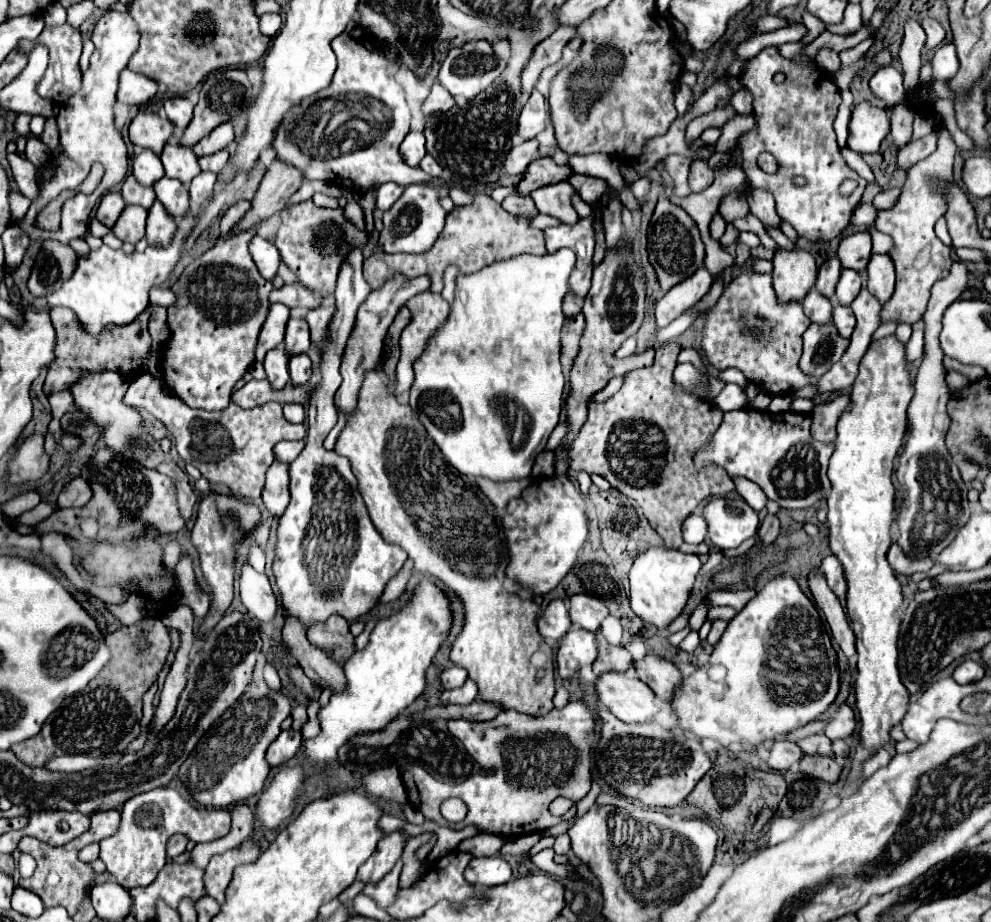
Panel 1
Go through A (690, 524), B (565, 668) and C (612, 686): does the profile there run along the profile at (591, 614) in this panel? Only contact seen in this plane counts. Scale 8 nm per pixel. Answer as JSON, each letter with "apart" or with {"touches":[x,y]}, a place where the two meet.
{"A":"apart","B":{"touches":[586,629]},"C":"apart"}

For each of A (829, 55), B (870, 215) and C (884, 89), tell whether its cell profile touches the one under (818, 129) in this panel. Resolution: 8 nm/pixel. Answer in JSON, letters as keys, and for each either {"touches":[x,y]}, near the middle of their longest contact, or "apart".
{"A":{"touches":[822,67]},"B":{"touches":[853,212]},"C":"apart"}

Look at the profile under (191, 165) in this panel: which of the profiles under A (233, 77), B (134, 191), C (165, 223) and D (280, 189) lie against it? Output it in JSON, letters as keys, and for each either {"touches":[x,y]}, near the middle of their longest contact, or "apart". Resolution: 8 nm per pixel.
{"A":{"touches":[185,146]},"B":"apart","C":"apart","D":"apart"}

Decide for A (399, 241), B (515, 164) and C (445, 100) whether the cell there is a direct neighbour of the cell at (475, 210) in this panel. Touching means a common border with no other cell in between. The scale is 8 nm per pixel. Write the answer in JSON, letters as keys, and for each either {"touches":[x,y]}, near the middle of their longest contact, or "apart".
{"A":{"touches":[429,248]},"B":"apart","C":"apart"}

